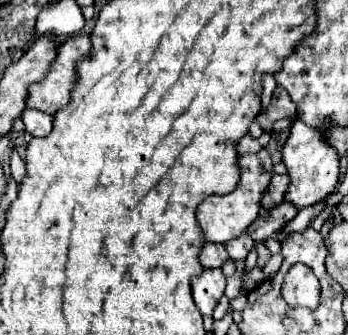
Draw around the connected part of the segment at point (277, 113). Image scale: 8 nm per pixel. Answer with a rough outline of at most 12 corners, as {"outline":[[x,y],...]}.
{"outline":[[284,87],[274,91],[272,103],[258,117],[264,131],[278,119],[294,119],[296,103]]}

